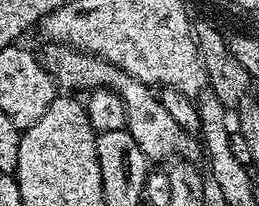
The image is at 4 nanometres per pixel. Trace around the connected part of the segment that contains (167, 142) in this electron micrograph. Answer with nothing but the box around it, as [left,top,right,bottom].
[42,43,197,163]

